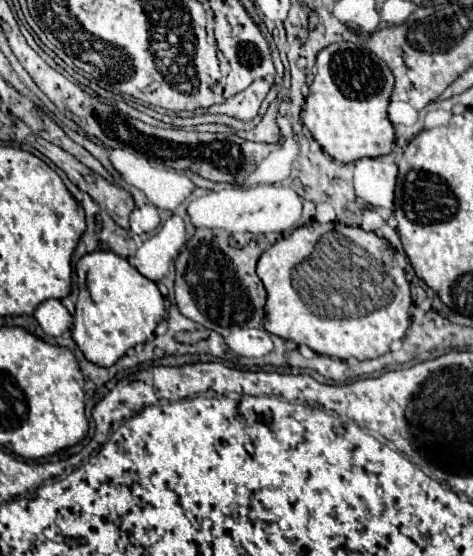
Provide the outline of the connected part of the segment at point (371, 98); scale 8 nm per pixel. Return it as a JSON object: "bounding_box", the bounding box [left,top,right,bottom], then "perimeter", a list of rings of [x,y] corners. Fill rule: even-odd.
{"bounding_box":[301,42,395,162],"perimeter":[[[339,42],[317,54],[315,80],[301,114],[321,148],[339,162],[355,162],[365,156],[385,156],[393,150],[395,132],[387,116],[387,104],[395,88],[391,68],[363,44]]]}

